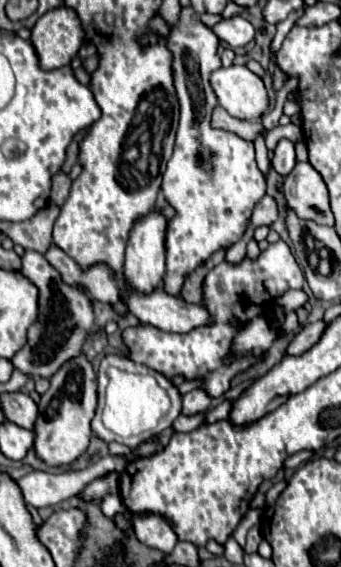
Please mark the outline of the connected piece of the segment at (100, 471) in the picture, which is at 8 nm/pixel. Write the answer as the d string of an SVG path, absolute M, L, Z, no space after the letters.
M106 456L86 470L64 472L64 474L46 474L46 472L28 472L18 478L18 486L22 488L24 500L34 508L56 506L70 496L78 494L82 484L104 476L106 472L122 472L128 464L126 456Z

